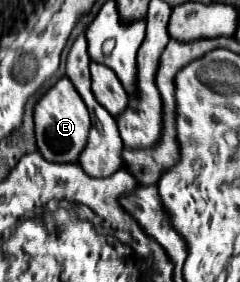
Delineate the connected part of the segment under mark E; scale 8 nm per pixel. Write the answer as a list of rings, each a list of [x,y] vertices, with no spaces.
[[[61,78],[53,88],[49,88],[35,106],[35,142],[37,150],[41,150],[41,156],[49,162],[77,162],[81,150],[87,144],[89,128],[91,120],[87,106],[67,78]]]

